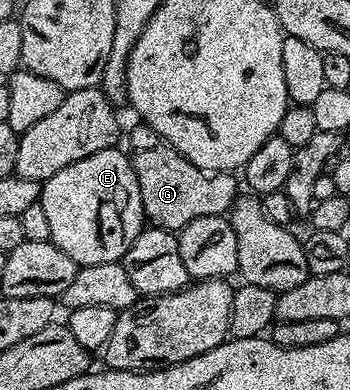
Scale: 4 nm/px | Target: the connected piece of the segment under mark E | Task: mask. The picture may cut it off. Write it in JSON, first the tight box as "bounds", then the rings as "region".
{"bounds":[39,148,146,267],"region":[[[120,148],[94,152],[94,156],[86,156],[86,160],[78,160],[62,168],[62,172],[54,172],[54,176],[50,176],[41,185],[39,202],[50,224],[50,240],[62,252],[66,252],[66,256],[70,256],[77,267],[120,262],[130,244],[134,244],[146,226],[138,180],[127,153]]]}

